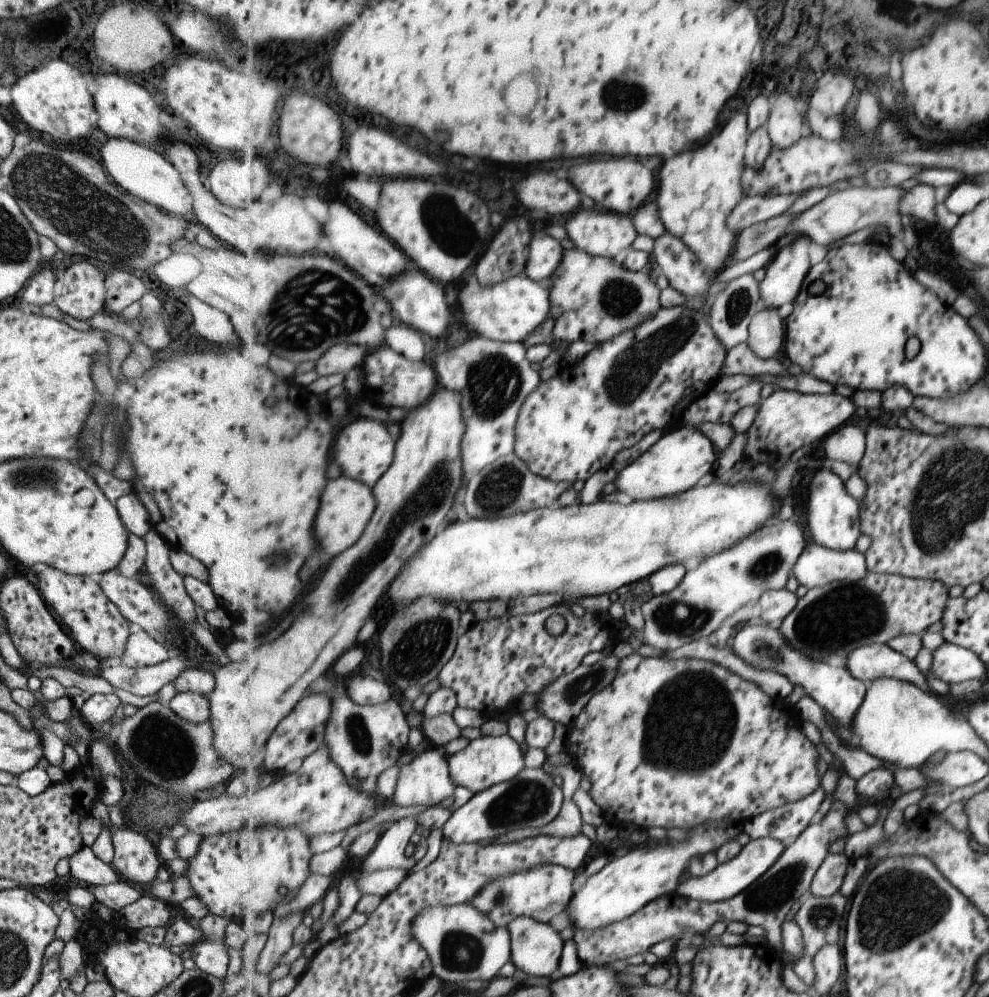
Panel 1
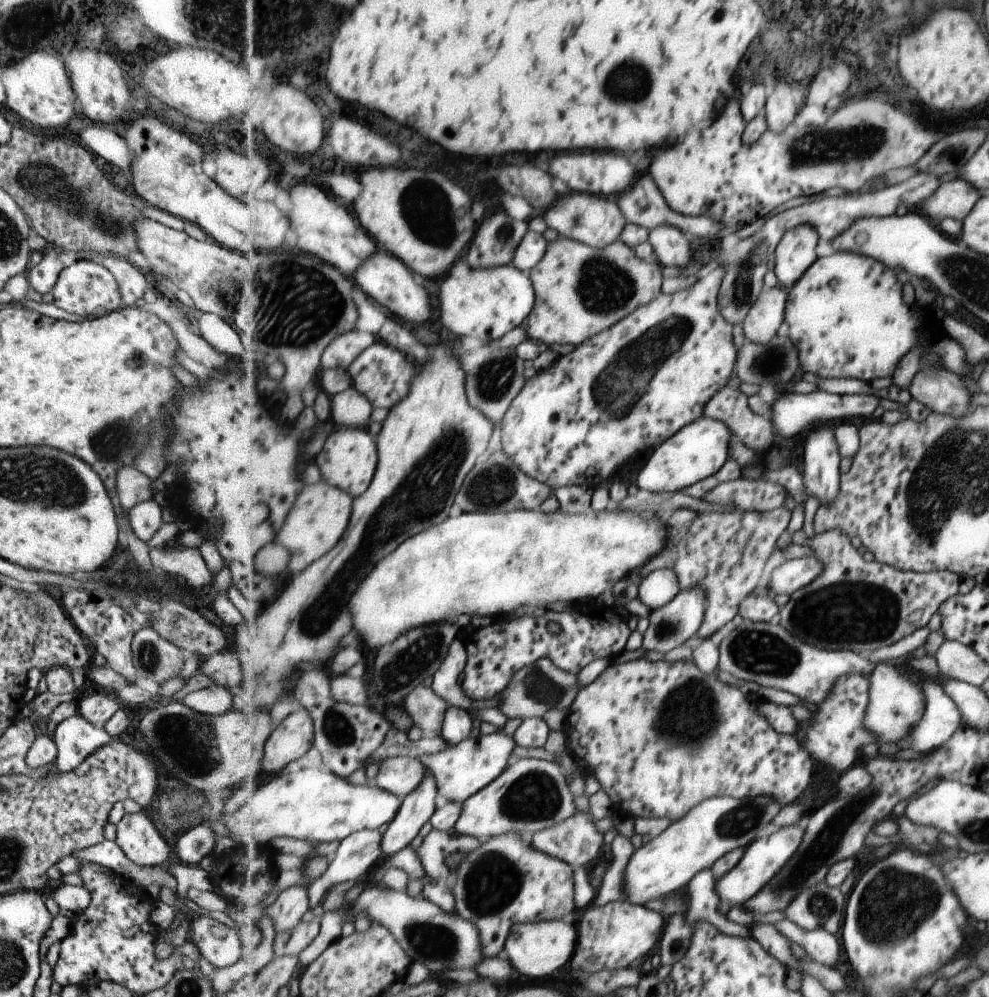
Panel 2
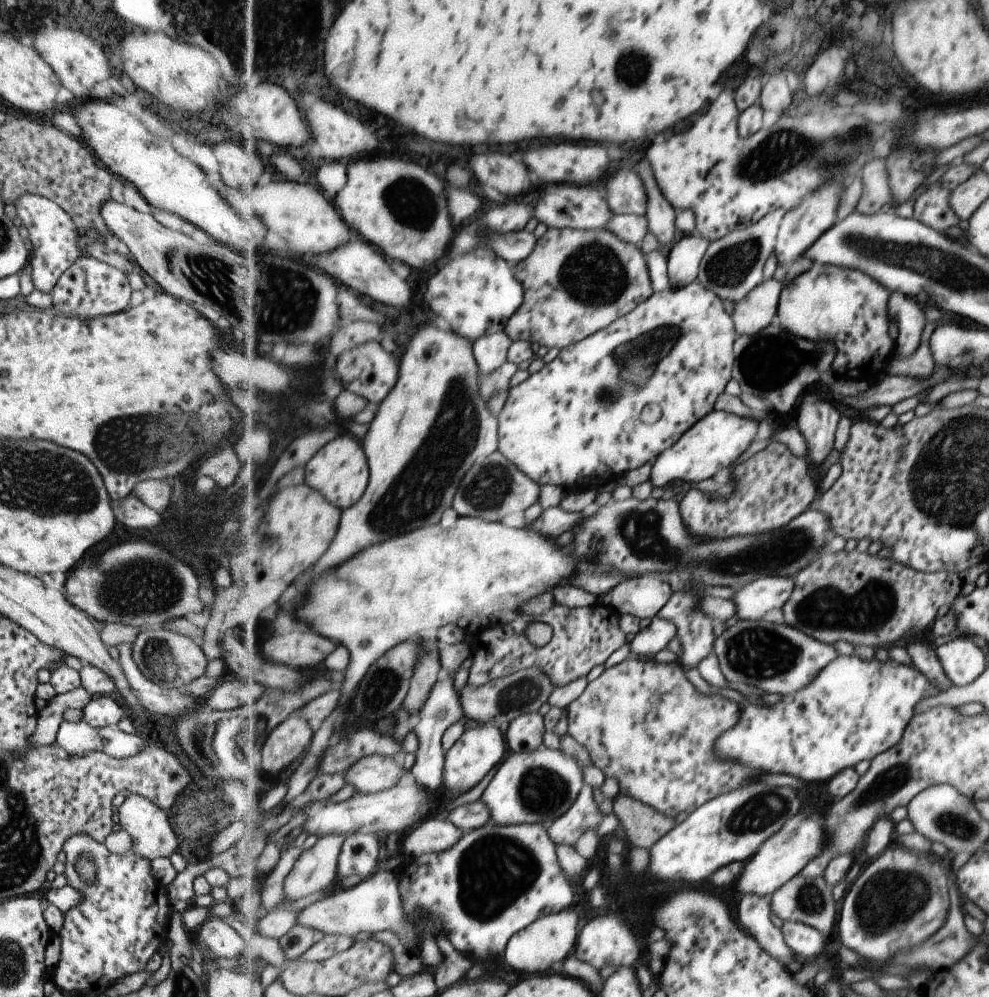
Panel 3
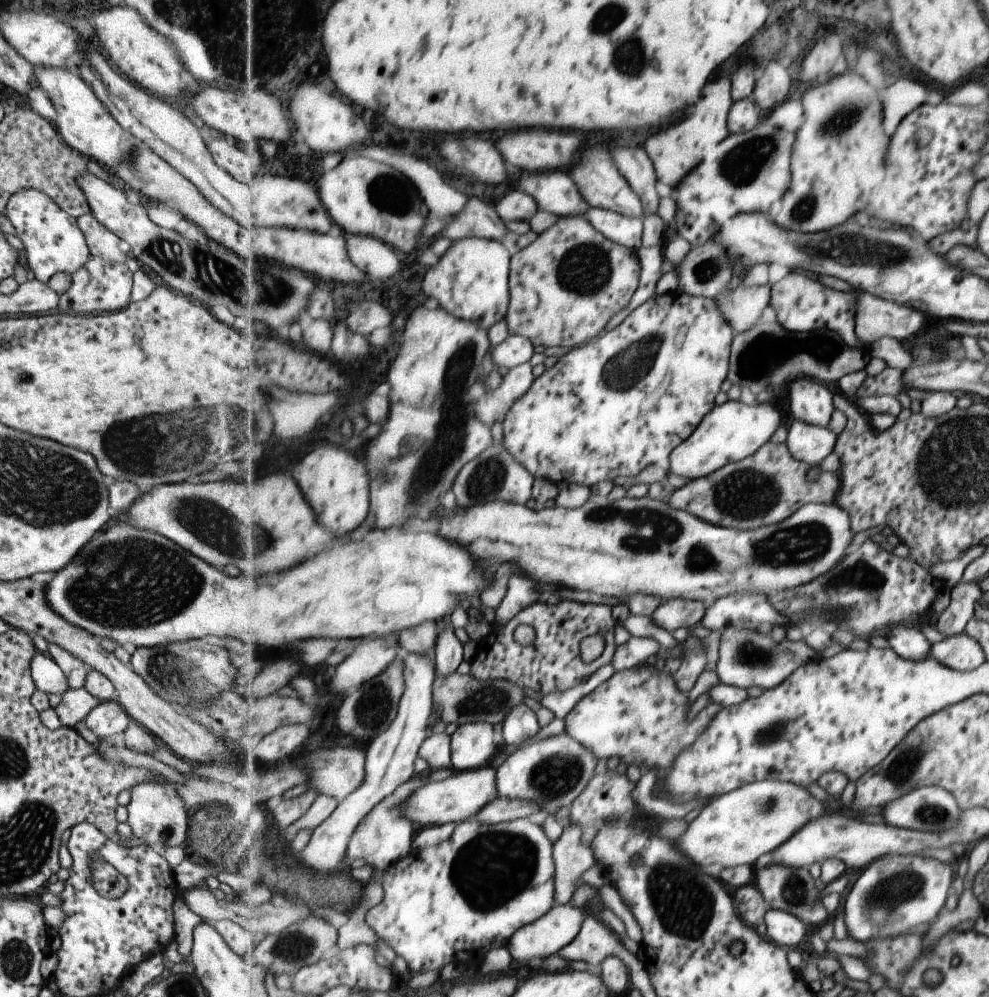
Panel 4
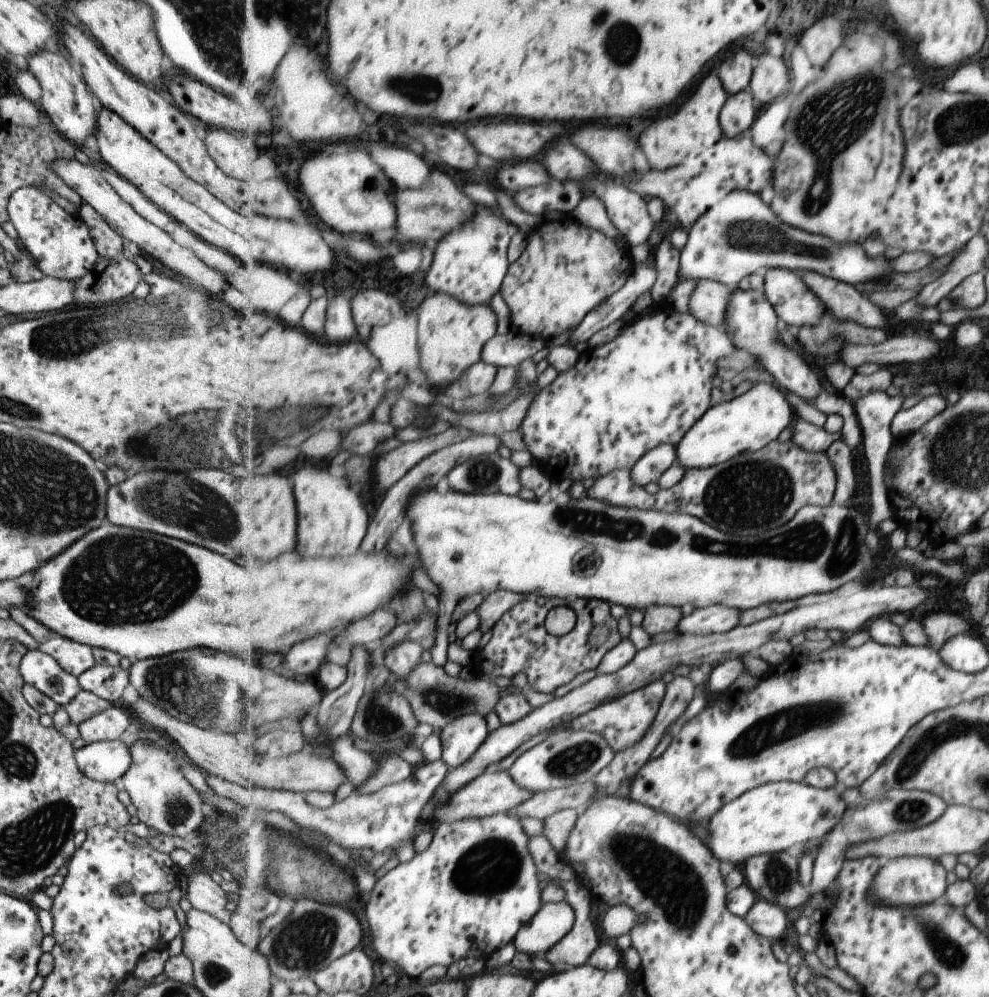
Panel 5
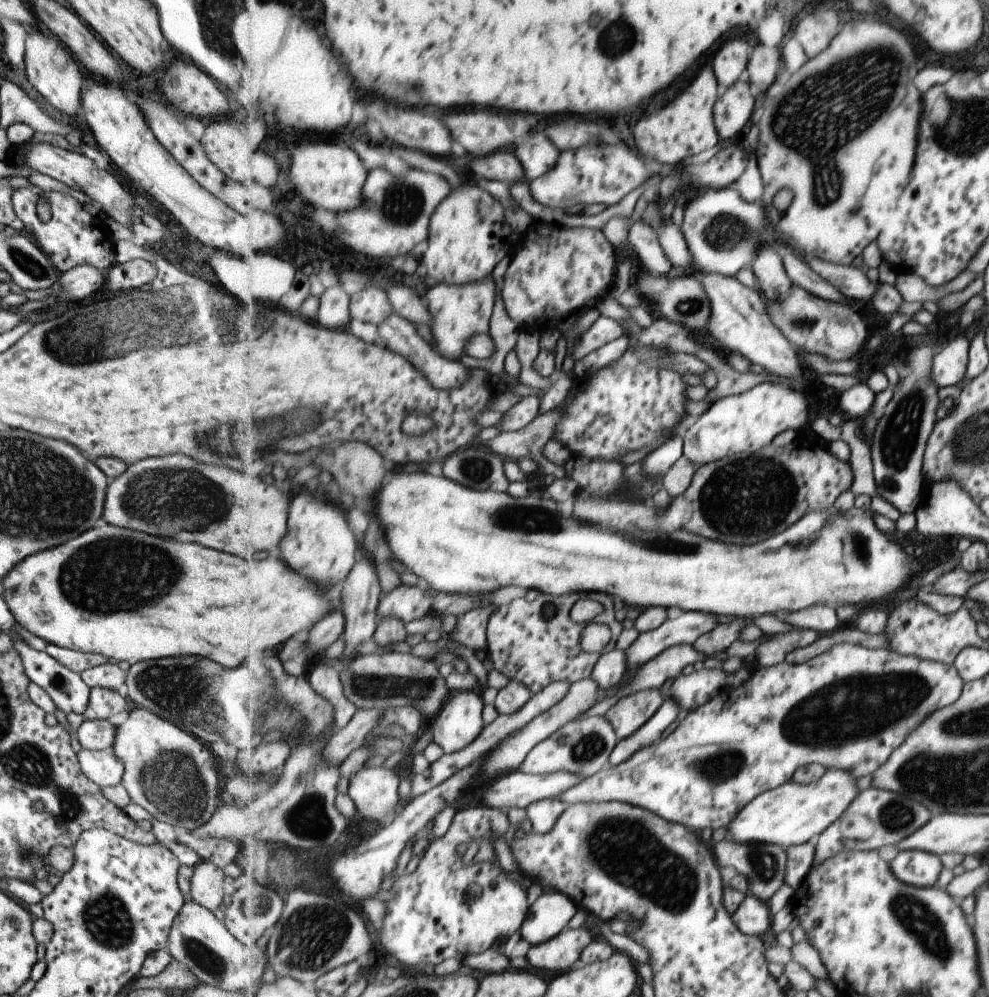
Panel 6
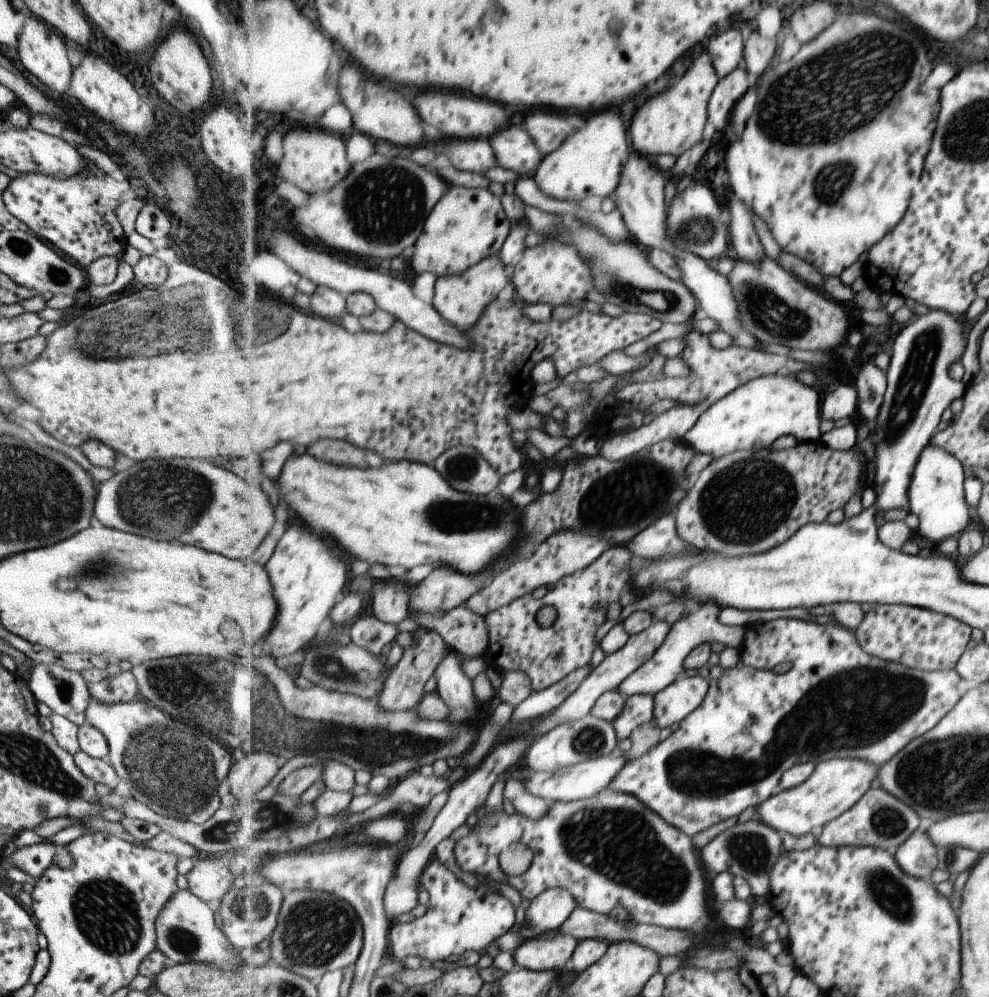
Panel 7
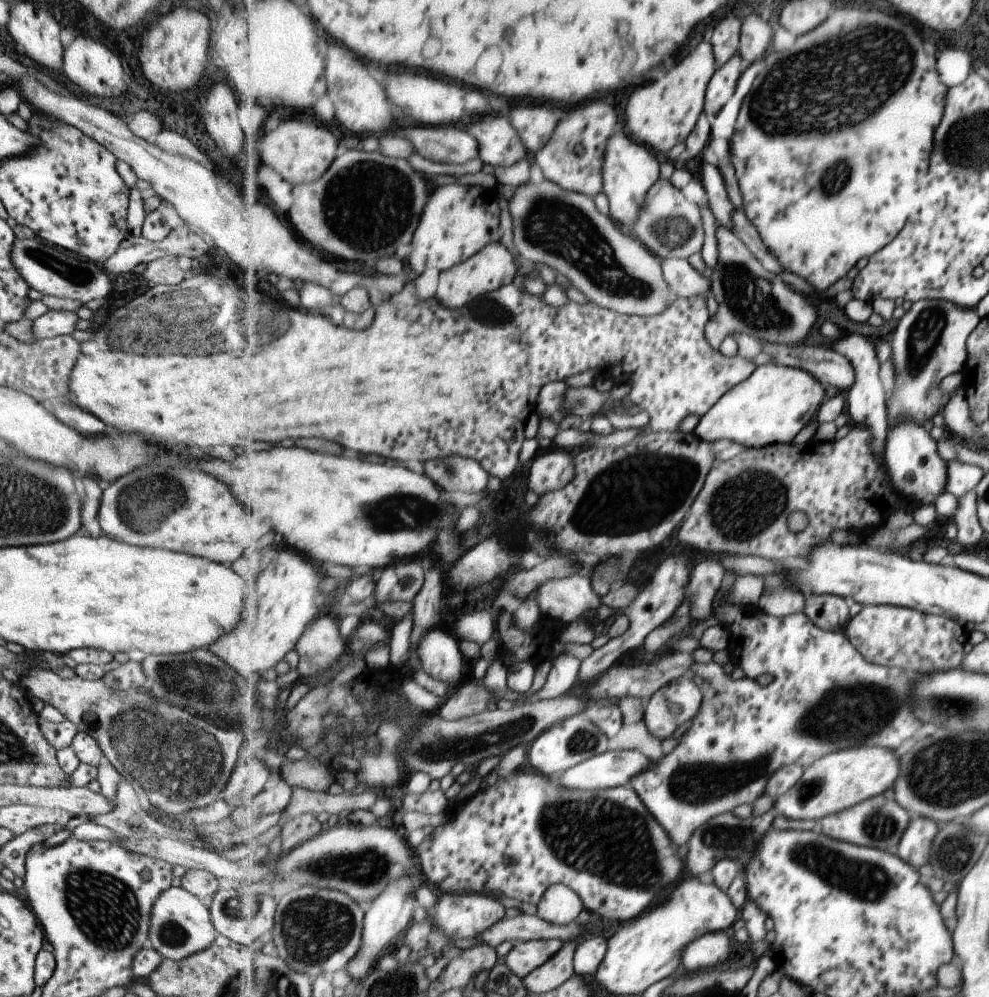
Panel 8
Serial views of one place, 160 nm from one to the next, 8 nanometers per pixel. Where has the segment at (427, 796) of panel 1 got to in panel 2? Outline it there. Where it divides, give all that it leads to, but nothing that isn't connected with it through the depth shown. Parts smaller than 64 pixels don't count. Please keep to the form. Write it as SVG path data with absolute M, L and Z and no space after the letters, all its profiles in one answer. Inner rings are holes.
M391 757L379 764L375 784L401 798L411 795L428 778L429 770L416 758Z

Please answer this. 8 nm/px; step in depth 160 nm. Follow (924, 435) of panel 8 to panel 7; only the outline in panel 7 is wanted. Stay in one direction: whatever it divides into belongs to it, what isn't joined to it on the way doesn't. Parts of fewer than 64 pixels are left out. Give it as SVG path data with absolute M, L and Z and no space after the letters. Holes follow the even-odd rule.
M929 442L917 460L911 478L908 512L917 516L919 534L935 544L943 538L960 534L969 522L965 502L961 502L961 506L957 506L957 510L953 512L953 488L961 488L963 482L964 468L961 468L961 465L954 456Z

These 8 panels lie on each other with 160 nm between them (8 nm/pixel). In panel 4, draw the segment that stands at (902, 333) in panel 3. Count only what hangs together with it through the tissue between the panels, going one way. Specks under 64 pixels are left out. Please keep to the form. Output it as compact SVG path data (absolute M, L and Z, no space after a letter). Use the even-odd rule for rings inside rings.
M865 292L859 296L856 334L867 347L887 334L897 340L911 338L921 324L923 314L909 305L901 306Z

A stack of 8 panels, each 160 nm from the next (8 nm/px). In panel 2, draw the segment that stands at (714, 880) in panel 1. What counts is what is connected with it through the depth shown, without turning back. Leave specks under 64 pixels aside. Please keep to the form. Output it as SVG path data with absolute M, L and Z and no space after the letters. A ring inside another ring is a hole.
M806 822L781 827L777 832L753 841L746 849L741 862L718 881L717 890L723 900L731 905L745 905L773 880L790 858L800 849L806 833Z

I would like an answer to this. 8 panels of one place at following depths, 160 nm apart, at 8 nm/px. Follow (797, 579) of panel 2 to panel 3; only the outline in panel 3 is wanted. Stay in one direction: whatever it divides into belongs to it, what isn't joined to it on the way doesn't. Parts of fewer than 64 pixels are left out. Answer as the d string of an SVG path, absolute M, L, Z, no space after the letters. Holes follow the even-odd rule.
M763 577L737 589L733 602L737 607L736 618L746 621L762 621L767 612L779 610L792 595L795 577Z

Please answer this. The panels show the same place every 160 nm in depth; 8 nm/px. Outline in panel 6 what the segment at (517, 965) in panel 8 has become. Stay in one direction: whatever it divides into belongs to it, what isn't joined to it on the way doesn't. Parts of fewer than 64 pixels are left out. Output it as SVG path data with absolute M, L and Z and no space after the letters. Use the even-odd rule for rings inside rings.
M585 926L565 929L543 944L532 945L526 957L531 966L539 970L566 973L580 960L582 952L594 939L592 933Z

